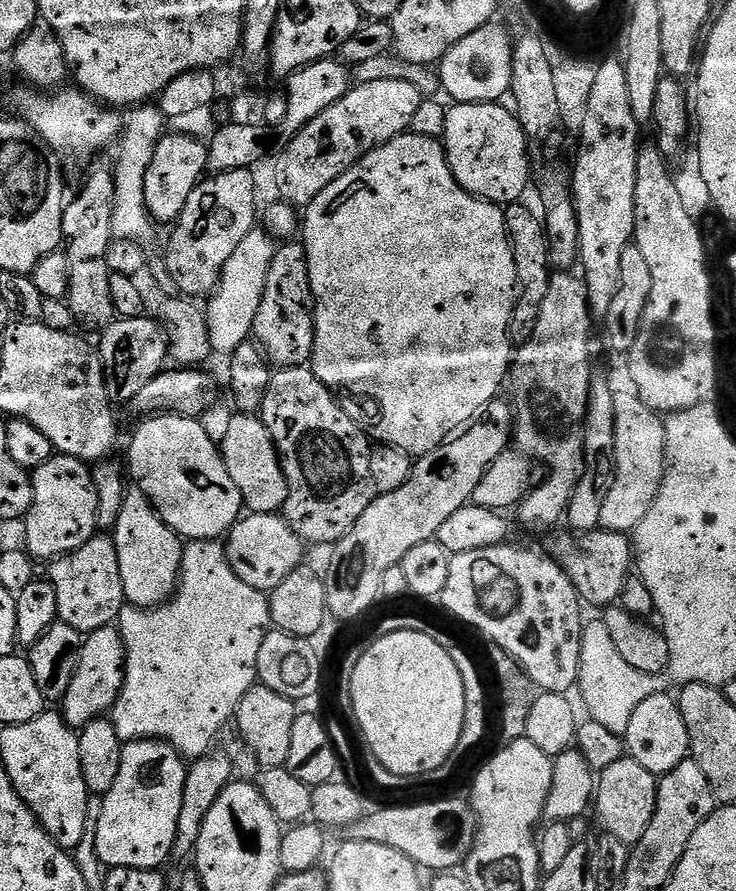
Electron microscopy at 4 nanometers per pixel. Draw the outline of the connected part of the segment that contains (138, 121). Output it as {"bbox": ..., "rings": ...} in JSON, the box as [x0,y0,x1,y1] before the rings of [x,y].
{"bbox":[111,102,167,244],"rings":[[[145,102],[131,107],[130,114],[125,115],[123,132],[118,142],[116,151],[116,166],[112,168],[115,198],[113,204],[113,216],[111,232],[114,240],[126,240],[144,244],[154,234],[154,222],[148,212],[145,198],[146,171],[154,158],[154,151],[161,137],[165,135],[167,117],[164,117],[160,107],[154,102]]]}

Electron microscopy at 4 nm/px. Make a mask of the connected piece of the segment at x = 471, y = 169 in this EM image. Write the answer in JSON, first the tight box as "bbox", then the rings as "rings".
{"bbox":[442,103,530,206],"rings":[[[453,103],[447,109],[442,143],[454,178],[470,195],[507,206],[517,203],[527,190],[530,163],[527,139],[519,118],[511,107],[503,108],[500,104],[503,103]]]}

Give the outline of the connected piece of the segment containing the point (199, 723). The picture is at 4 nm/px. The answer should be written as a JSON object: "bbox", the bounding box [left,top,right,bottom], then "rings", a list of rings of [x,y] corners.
{"bbox":[110,540,273,762],"rings":[[[193,540],[185,547],[182,566],[180,567],[180,582],[176,585],[176,595],[159,608],[133,608],[125,606],[120,612],[118,621],[120,637],[124,643],[124,685],[116,699],[116,706],[110,713],[110,719],[117,733],[123,734],[132,740],[165,740],[168,745],[176,749],[181,756],[195,762],[202,756],[207,756],[213,751],[212,743],[220,736],[224,727],[233,723],[238,706],[242,698],[257,683],[256,667],[258,666],[258,650],[262,650],[262,642],[267,638],[273,627],[268,596],[254,590],[254,586],[246,586],[228,561],[228,553],[223,543],[215,540]]]}

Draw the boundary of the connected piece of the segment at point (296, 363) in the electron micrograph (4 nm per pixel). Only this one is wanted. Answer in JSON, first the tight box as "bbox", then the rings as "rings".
{"bbox":[251,242,315,369],"rings":[[[284,242],[275,249],[269,264],[268,281],[262,294],[261,306],[251,335],[262,349],[269,365],[277,369],[298,368],[307,365],[312,358],[315,342],[313,298],[308,259],[300,242]]]}

